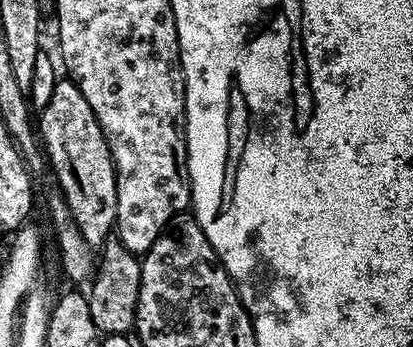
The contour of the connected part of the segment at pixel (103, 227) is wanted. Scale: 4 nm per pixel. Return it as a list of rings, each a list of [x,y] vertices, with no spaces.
[[[70,79],[56,80],[53,96],[49,103],[41,110],[37,117],[37,133],[41,138],[41,145],[45,150],[49,169],[55,172],[59,180],[57,189],[62,193],[65,203],[72,213],[72,221],[81,233],[81,238],[92,247],[98,247],[112,236],[117,215],[117,183],[115,182],[115,164],[111,161],[111,152],[107,146],[105,135],[99,126],[99,120],[93,115],[93,107],[85,103],[85,95]]]

